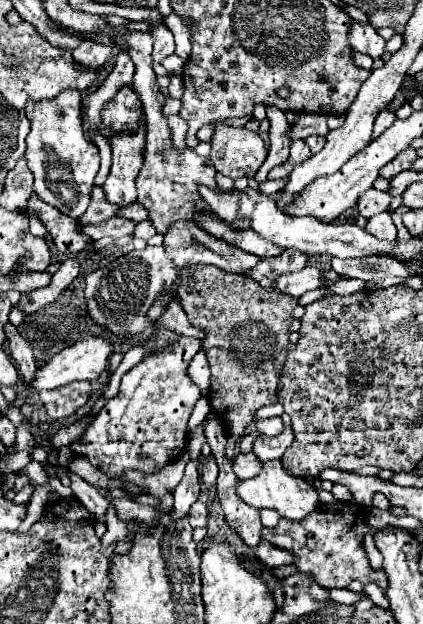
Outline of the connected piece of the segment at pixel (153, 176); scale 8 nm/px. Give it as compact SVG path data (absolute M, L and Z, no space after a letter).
M128 33L118 35L118 49L128 49L132 61L136 63L134 73L134 89L138 91L144 113L146 113L146 155L144 155L144 167L140 169L136 177L136 189L138 189L138 203L148 209L148 219L154 225L156 233L166 235L168 227L176 221L194 221L196 215L216 215L212 209L208 209L208 203L200 199L196 193L198 185L212 187L214 191L222 191L216 185L216 169L212 167L212 161L208 157L196 155L192 149L184 149L182 155L172 155L172 133L166 125L166 117L162 115L164 95L160 87L156 85L156 75L152 71L152 33Z

